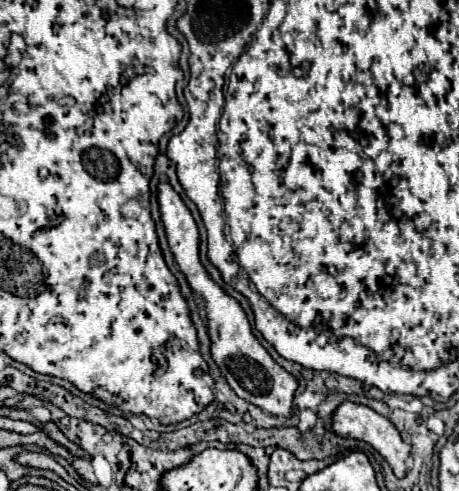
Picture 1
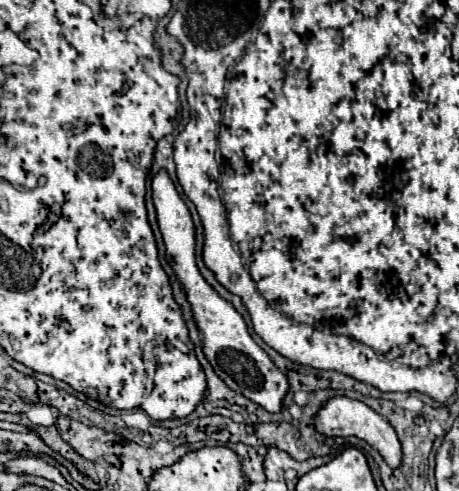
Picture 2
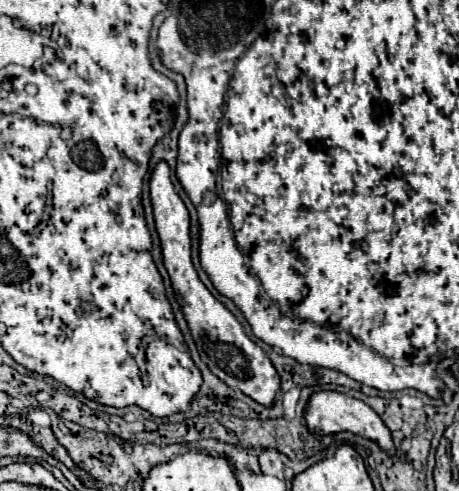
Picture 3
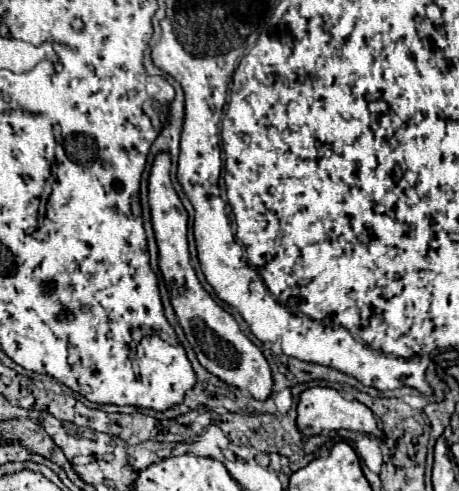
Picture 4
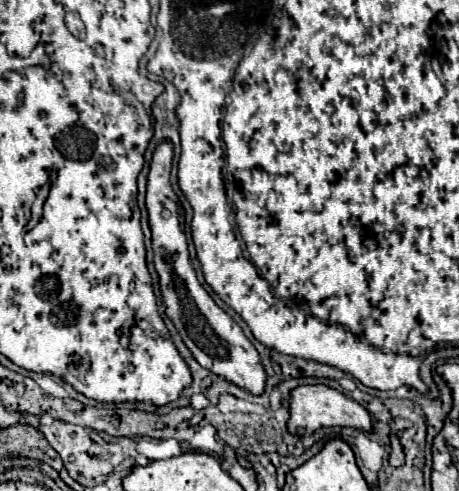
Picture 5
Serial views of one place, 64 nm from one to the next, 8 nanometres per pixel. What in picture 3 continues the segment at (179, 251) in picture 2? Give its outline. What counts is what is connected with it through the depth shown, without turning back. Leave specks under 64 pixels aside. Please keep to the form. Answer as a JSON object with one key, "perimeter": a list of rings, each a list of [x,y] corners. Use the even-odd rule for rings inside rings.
{"perimeter":[[[160,160],[158,166],[152,172],[150,178],[150,200],[154,208],[154,222],[156,232],[162,246],[162,258],[164,268],[168,270],[176,300],[180,302],[180,310],[186,318],[186,324],[190,328],[192,340],[198,348],[198,354],[202,362],[210,368],[214,376],[218,376],[222,382],[226,382],[230,388],[242,390],[246,396],[256,400],[258,404],[272,406],[278,390],[280,390],[280,378],[268,360],[268,356],[262,352],[260,346],[256,346],[242,330],[240,322],[232,312],[226,310],[222,302],[218,302],[208,288],[200,282],[192,258],[190,258],[190,216],[176,194],[172,182],[170,182],[170,166],[166,160]]]}

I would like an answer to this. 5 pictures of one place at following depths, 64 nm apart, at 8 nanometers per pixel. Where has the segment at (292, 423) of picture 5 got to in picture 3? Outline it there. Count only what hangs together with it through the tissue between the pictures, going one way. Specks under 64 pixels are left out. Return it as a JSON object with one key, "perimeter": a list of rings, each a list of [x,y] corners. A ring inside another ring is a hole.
{"perimeter":[[[320,390],[320,392],[312,392],[308,398],[308,404],[304,408],[304,420],[306,420],[306,428],[312,434],[336,434],[336,432],[352,432],[370,440],[376,440],[380,444],[380,448],[384,448],[388,454],[394,454],[394,444],[392,444],[392,436],[390,430],[384,426],[384,422],[380,420],[380,416],[362,400],[356,398],[346,398],[340,392],[332,392],[332,390]]]}

